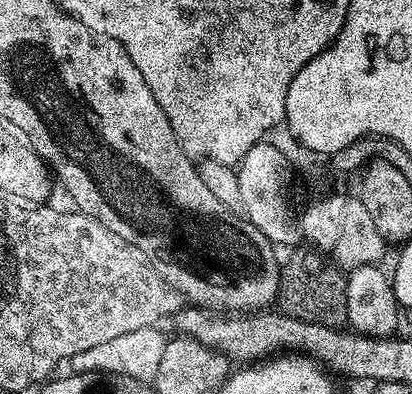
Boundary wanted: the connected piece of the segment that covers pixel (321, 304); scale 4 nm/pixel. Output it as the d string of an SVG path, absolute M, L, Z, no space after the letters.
M308 246L300 247L289 251L290 256L283 259L279 269L279 290L276 299L279 311L292 315L294 318L318 321L323 326L343 327L347 323L347 277L345 273L327 253Z

